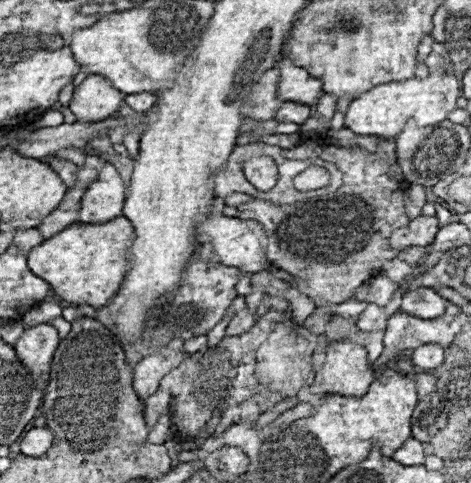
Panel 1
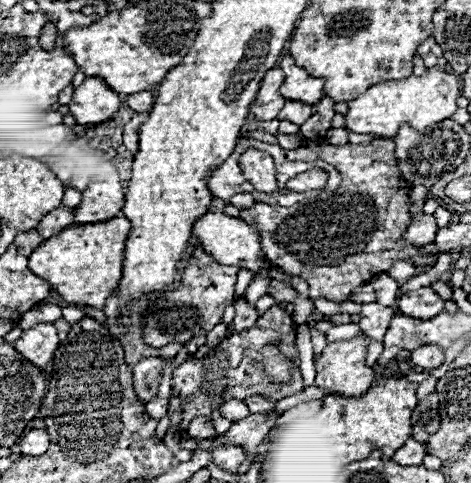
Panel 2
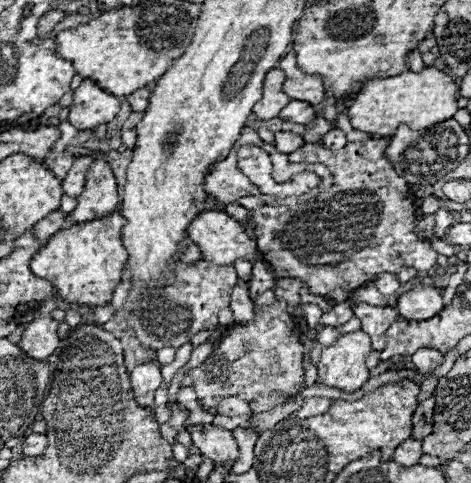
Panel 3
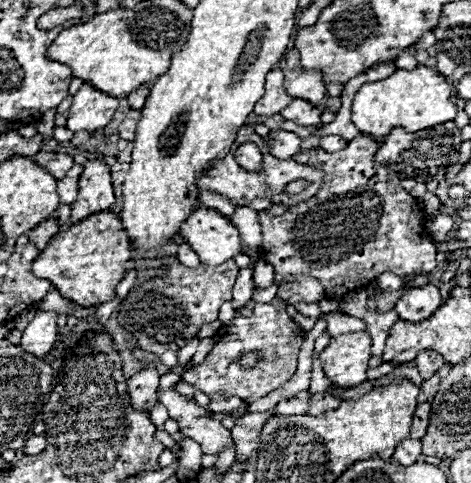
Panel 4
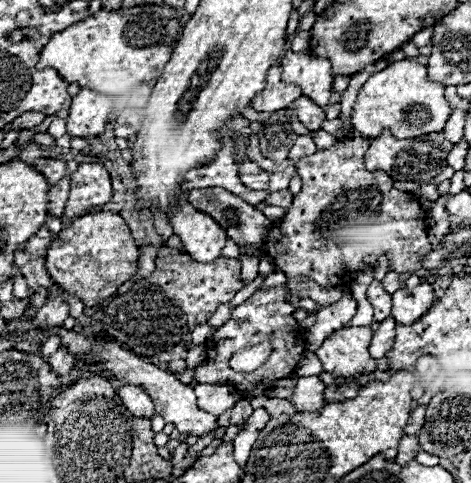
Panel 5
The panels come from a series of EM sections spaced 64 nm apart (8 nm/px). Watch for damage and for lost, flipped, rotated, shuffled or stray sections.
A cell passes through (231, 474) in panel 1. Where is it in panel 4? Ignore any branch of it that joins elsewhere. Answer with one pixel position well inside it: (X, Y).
(194, 422)

